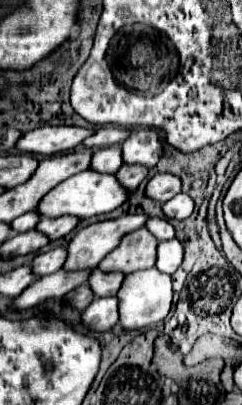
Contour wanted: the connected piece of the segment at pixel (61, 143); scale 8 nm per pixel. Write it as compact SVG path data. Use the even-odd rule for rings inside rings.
M40 126L32 132L26 132L16 148L32 154L58 154L64 150L72 150L80 146L94 130L80 128L80 126Z

